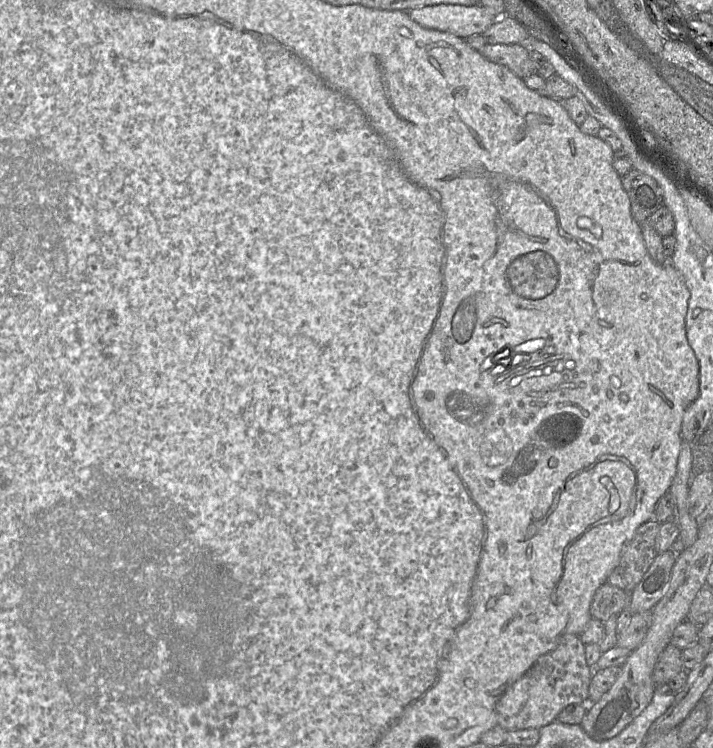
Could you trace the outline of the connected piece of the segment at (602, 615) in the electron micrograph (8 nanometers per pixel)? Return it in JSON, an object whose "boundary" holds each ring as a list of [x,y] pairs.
{"boundary":[[[608,583],[600,586],[595,592],[591,606],[591,619],[606,622],[612,615],[619,615],[630,605],[631,593]]]}

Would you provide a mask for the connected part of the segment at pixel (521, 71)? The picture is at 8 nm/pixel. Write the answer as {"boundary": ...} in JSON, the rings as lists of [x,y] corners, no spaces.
{"boundary":[[[486,44],[476,51],[489,61],[504,65],[520,78],[538,75],[538,64],[529,58],[529,50],[521,44]]]}

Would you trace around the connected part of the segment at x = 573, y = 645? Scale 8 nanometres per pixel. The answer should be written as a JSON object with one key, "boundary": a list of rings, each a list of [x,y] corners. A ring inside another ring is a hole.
{"boundary":[[[579,635],[564,636],[558,646],[538,658],[533,666],[516,682],[514,682],[499,698],[495,710],[499,726],[505,730],[520,730],[528,728],[541,729],[556,721],[559,713],[571,704],[587,704],[589,686],[594,668],[589,667],[585,658],[585,645]]]}

